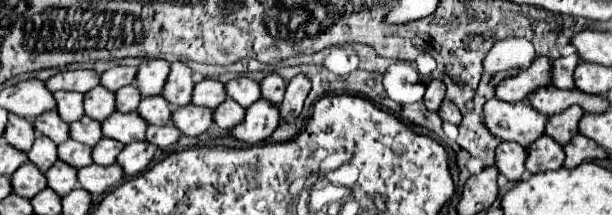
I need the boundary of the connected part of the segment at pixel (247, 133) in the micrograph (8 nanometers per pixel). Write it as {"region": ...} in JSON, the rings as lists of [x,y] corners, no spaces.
{"region":[[[257,100],[247,108],[243,122],[233,130],[229,130],[229,136],[245,144],[257,144],[269,138],[277,126],[279,126],[279,110],[267,106],[267,102],[263,100]]]}

